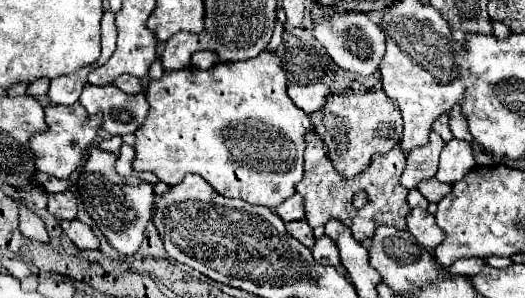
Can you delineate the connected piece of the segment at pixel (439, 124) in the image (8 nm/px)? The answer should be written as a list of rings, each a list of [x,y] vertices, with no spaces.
[[[442,113],[442,115],[434,121],[432,129],[434,129],[434,131],[436,131],[444,141],[450,141],[452,135],[450,135],[450,129],[448,129],[448,113]]]

